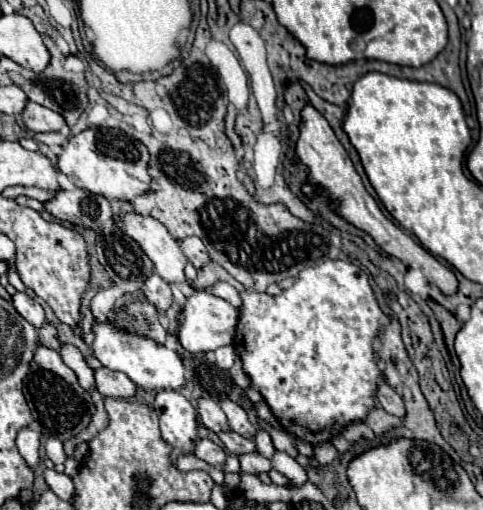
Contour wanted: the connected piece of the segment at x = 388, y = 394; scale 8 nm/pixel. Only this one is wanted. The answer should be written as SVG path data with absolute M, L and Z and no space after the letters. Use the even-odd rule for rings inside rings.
M380 382L380 386L378 386L378 402L380 402L380 406L388 412L388 414L392 414L392 416L398 416L398 418L404 418L406 416L406 408L404 408L404 402L402 402L402 398L386 384L386 382Z

